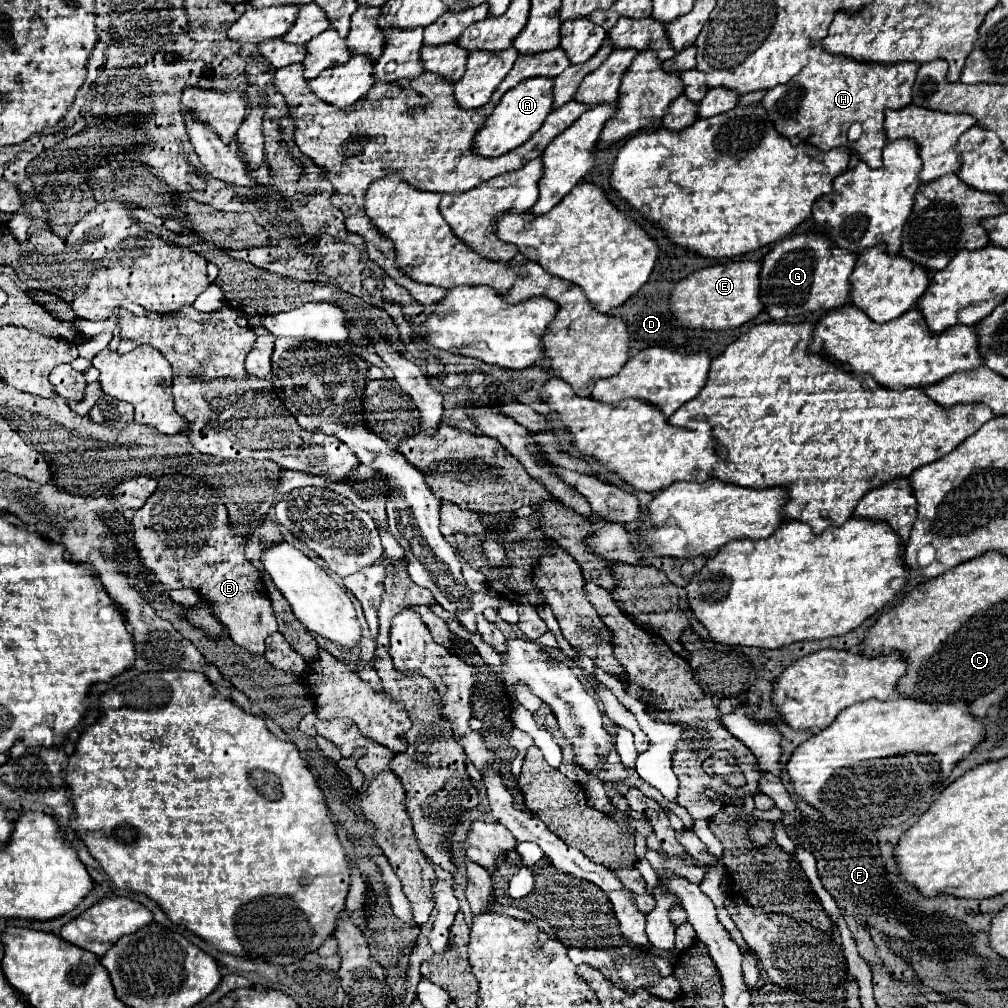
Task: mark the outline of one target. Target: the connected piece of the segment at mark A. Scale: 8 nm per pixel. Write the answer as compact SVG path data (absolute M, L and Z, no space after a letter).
M533 76L529 80L521 80L501 98L491 116L485 120L485 124L477 132L477 142L473 148L481 156L501 156L527 142L541 128L541 124L551 112L553 112L553 78Z

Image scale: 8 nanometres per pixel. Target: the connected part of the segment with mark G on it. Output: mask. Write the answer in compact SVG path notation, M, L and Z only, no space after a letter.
M809 232L809 234L791 234L783 240L779 240L773 250L763 258L761 262L761 300L765 310L773 320L785 320L787 316L803 316L803 312L815 312L815 310L831 310L847 302L851 292L849 276L855 268L857 254L845 252L845 248L827 246L827 236L821 232Z

